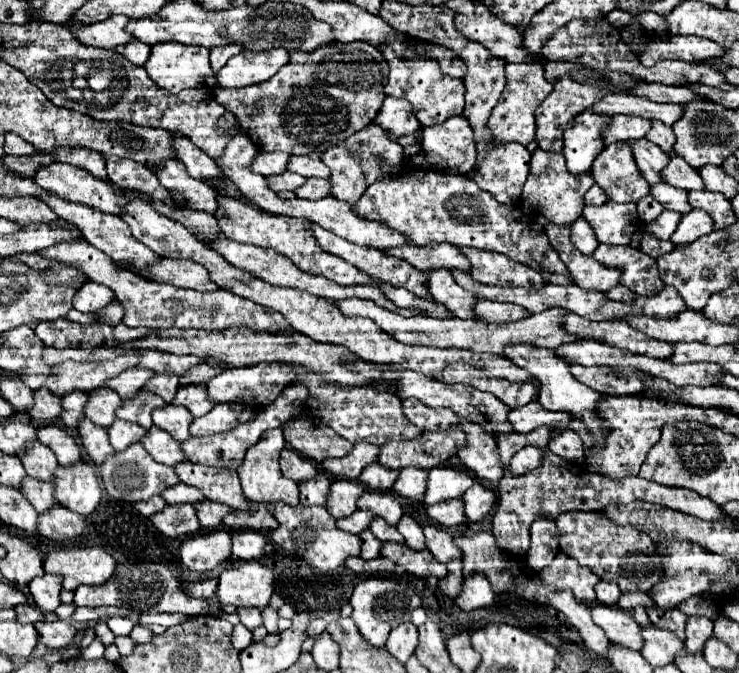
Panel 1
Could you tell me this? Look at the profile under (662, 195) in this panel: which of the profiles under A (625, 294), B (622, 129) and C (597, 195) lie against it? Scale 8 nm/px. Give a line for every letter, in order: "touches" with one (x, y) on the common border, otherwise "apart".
A: apart
B: apart
C: apart

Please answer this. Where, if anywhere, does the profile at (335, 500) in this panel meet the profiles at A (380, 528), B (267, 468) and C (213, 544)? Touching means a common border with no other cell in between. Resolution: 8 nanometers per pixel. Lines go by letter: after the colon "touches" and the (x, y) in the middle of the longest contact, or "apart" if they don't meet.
A: apart
B: apart
C: apart

